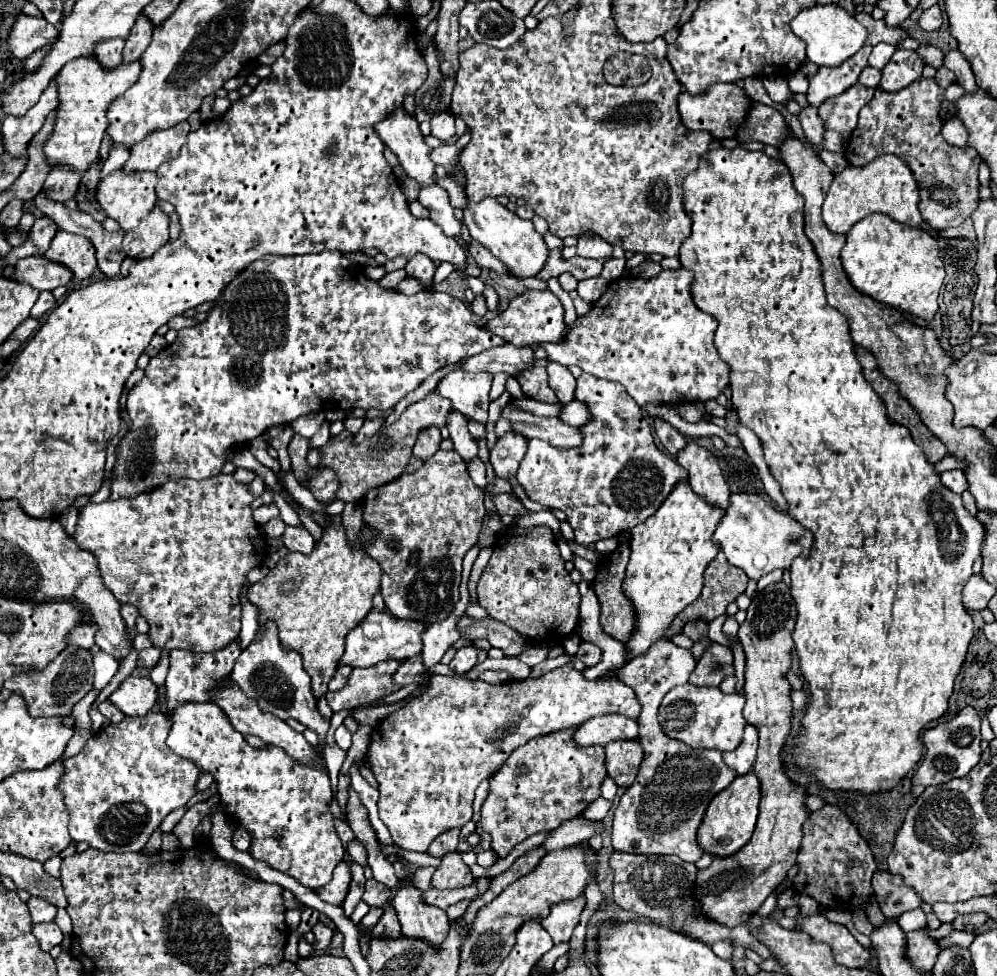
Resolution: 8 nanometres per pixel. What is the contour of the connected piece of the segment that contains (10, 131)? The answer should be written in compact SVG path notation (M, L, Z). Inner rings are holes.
M51 81L51 85L41 95L39 103L33 105L33 109L29 109L29 113L25 117L9 117L9 115L5 115L3 125L1 125L5 151L15 159L21 157L25 153L29 141L33 139L33 135L43 127L47 115L55 107L57 107L57 89L55 89L55 85Z

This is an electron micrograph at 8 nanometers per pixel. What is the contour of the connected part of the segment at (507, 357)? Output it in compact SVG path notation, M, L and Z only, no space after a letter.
M505 343L501 347L493 347L485 353L479 353L477 357L469 357L461 361L461 365L469 373L487 371L491 375L507 373L509 377L515 377L517 373L531 369L533 361L535 361L533 349L521 349L511 343Z

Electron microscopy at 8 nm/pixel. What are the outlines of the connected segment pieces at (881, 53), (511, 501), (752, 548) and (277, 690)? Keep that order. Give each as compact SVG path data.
M879 43L877 47L873 47L873 53L871 53L871 57L869 57L869 65L875 67L875 69L883 69L883 67L889 63L893 51L895 51L893 45Z
M491 495L491 501L495 503L495 509L499 515L517 515L517 513L527 513L527 509L517 501L513 495Z
M733 493L731 505L719 523L713 541L721 547L727 561L731 561L735 567L743 569L749 579L759 581L761 575L767 575L773 569L789 569L793 559L803 555L809 555L811 549L811 533L805 531L793 517L779 513L773 509L773 505L765 503L759 495L749 493Z
M271 621L267 625L265 635L255 637L255 641L239 655L231 677L233 677L233 681L239 683L241 691L247 697L253 697L261 705L263 711L275 713L279 719L289 719L289 717L297 719L307 729L311 729L319 735L321 749L327 745L327 731L329 731L331 721L325 719L317 711L317 701L311 695L311 681L303 669L301 655L281 649L281 645L277 641L277 629L273 629Z

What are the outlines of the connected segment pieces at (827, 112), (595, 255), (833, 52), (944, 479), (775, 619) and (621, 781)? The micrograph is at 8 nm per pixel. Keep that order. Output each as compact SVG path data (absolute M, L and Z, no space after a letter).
M857 83L853 89L841 93L841 97L833 97L833 101L821 105L819 115L825 121L825 127L839 133L851 133L857 127L857 115L861 107L873 97L873 93L875 89Z
M583 233L579 235L577 243L577 255L589 257L589 259L611 259L613 257L613 247L597 237L595 233Z
M815 5L813 9L801 11L791 21L793 33L805 41L807 45L807 59L817 67L839 67L851 55L855 55L867 39L867 29L863 29L855 17L851 17L845 9L837 5Z
M945 471L941 473L941 483L953 491L953 493L963 493L967 489L967 477L963 471Z
M781 581L775 585L765 587L763 591L759 591L753 599L751 605L747 609L747 619L745 623L739 627L739 639L741 639L741 647L745 651L747 657L747 669L745 669L745 699L747 705L743 709L743 715L747 719L749 725L753 725L759 731L759 751L757 751L757 761L753 765L753 773L757 775L759 783L761 783L761 805L759 805L759 819L757 819L757 827L755 833L749 841L749 845L745 845L745 849L737 851L733 857L715 857L713 863L707 869L701 869L697 873L697 881L695 881L695 899L701 905L701 915L717 921L725 927L737 927L743 925L745 919L749 915L753 915L761 903L775 891L775 887L785 879L787 871L795 865L795 857L801 845L801 827L807 819L807 809L805 809L805 789L797 787L789 781L789 777L785 775L783 767L781 767L781 759L779 759L779 751L785 745L787 733L791 729L791 699L789 699L789 683L785 679L787 669L791 667L791 649L793 649L793 625L795 625L795 605L789 593L789 587Z
M613 741L605 747L605 769L619 787L629 787L635 781L637 769L643 761L639 741Z

